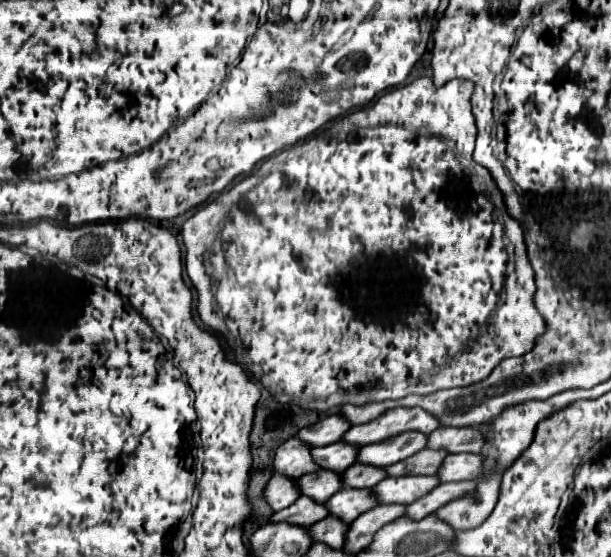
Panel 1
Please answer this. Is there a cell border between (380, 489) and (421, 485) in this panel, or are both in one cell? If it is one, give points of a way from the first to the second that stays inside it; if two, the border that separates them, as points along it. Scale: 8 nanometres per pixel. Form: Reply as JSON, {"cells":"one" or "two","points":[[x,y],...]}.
{"cells":"one","points":[[404,492]]}

